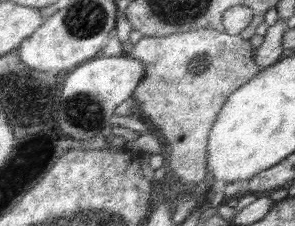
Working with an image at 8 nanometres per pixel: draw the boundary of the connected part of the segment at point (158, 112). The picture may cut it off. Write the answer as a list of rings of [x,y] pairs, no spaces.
[[[201,28],[199,31],[169,36],[143,36],[138,43],[127,49],[127,53],[145,64],[145,76],[133,91],[132,97],[135,105],[141,106],[141,111],[163,135],[162,140],[170,149],[166,164],[179,177],[181,184],[201,183],[207,175],[205,167],[208,167],[208,139],[224,104],[236,89],[256,78],[264,70],[255,59],[255,49],[242,35],[229,35],[211,28]]]

